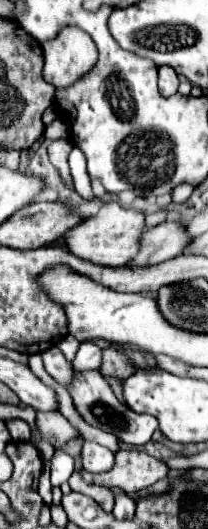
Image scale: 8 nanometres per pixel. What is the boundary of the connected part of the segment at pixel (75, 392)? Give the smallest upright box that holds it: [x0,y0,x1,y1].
[69,371,157,445]

